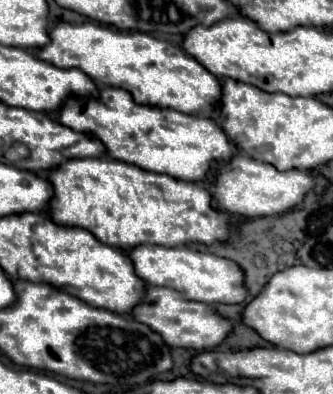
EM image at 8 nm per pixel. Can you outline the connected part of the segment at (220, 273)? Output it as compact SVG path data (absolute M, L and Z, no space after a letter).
M136 246L130 252L136 274L150 286L166 286L178 290L188 300L198 300L206 304L240 304L244 302L248 290L244 286L244 268L234 260L214 256L210 252L192 250L186 246L166 248L166 246Z

